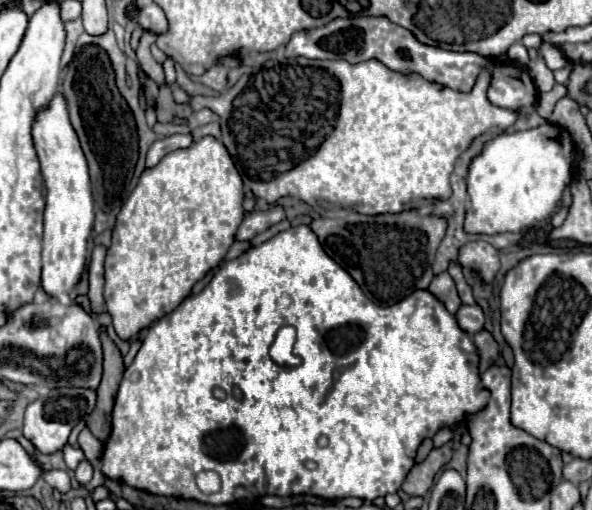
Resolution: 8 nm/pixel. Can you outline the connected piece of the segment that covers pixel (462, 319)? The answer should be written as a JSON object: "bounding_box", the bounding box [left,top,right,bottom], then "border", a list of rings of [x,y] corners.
{"bounding_box":[456,304,484,336],"border":[[[476,304],[474,306],[460,306],[456,312],[456,322],[466,334],[474,336],[476,332],[480,332],[484,328],[484,312]]]}

